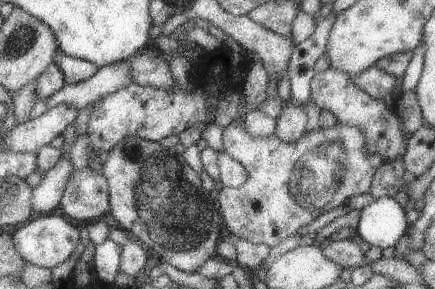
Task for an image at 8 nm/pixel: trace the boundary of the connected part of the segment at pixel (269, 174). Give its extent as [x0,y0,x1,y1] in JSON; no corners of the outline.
[215,121,383,248]

